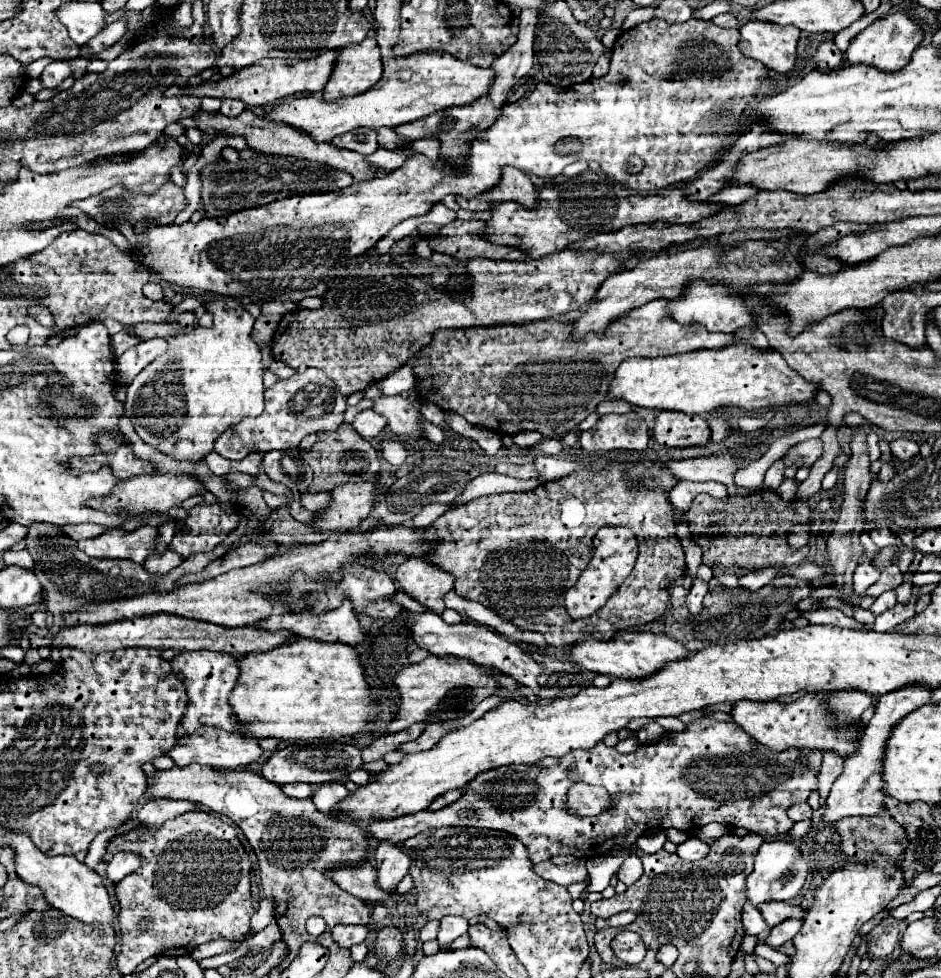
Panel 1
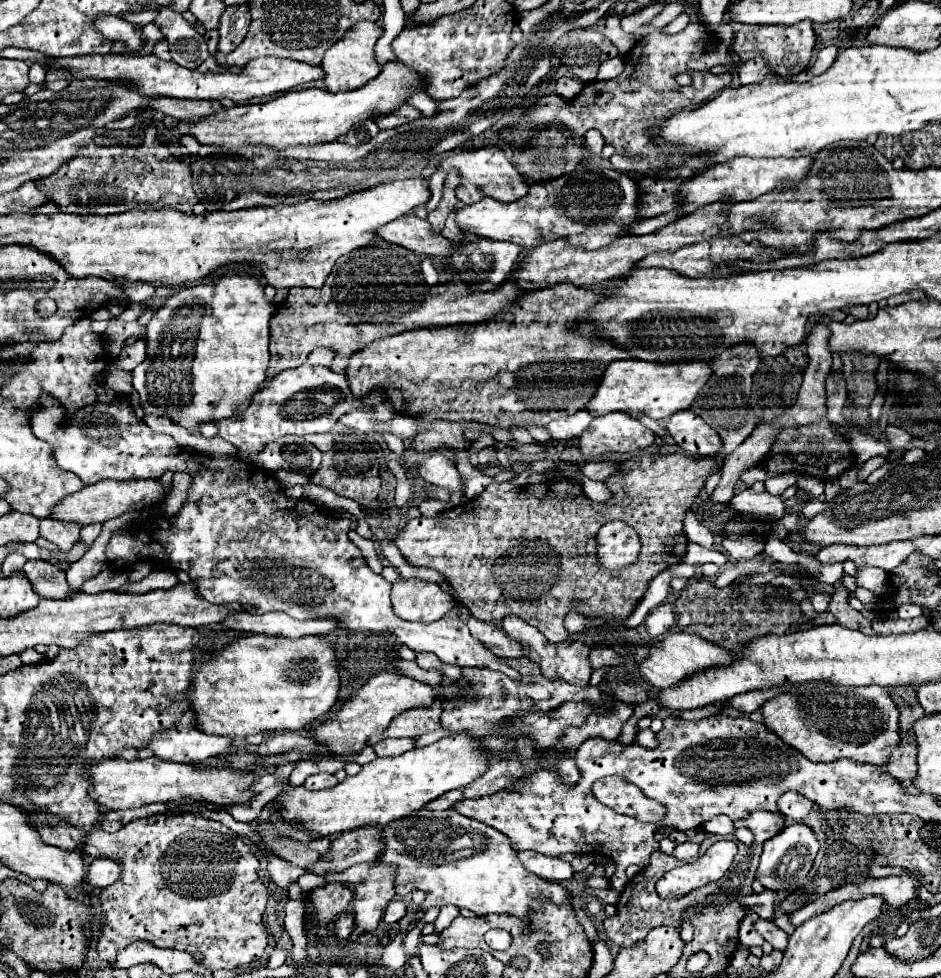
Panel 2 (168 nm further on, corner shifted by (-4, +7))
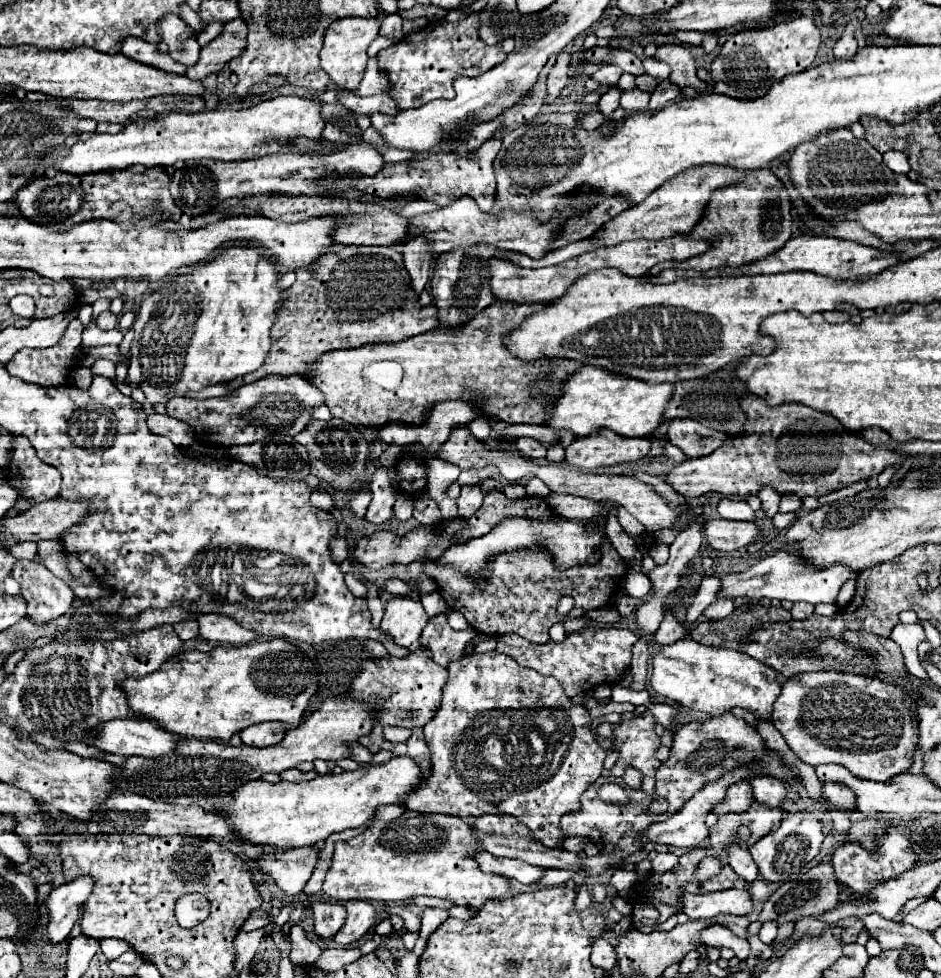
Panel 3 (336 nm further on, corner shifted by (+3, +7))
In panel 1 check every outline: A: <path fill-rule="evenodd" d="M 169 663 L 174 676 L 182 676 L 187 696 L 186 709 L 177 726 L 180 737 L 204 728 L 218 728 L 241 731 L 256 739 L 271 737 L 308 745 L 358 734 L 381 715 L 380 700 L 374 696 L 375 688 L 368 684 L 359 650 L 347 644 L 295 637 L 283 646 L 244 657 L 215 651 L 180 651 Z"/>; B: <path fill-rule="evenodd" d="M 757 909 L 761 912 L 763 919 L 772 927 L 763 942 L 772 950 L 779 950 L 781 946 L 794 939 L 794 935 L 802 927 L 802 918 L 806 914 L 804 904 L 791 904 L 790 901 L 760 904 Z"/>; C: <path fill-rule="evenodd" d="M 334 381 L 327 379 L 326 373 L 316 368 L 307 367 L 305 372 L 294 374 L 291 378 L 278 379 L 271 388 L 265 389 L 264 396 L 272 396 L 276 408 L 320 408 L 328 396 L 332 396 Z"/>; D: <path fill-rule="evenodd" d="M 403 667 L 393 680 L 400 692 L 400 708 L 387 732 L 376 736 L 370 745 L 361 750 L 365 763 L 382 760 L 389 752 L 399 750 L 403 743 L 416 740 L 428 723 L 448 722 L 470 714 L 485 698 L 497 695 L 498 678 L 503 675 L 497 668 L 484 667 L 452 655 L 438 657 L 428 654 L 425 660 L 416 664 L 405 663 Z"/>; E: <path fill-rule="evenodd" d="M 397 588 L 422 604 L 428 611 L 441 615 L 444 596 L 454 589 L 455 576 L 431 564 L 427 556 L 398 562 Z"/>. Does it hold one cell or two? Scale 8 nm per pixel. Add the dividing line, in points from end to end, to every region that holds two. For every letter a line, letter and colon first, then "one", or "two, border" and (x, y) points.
A: two, border (242, 657), (239, 661), (239, 675), (228, 699), (235, 716), (244, 724), (241, 730)
B: two, border (801, 918), (791, 916), (772, 927)
C: one
D: two, border (424, 725), (418, 722), (399, 731), (386, 732)
E: one

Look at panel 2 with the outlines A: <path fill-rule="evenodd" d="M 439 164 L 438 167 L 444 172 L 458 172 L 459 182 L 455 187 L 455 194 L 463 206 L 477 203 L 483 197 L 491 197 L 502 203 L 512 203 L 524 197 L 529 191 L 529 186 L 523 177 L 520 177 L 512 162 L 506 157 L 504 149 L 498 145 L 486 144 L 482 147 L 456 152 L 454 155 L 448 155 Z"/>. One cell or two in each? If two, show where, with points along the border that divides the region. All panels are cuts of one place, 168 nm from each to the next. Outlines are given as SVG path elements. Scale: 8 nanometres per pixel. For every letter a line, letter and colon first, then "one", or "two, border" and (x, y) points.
A: one

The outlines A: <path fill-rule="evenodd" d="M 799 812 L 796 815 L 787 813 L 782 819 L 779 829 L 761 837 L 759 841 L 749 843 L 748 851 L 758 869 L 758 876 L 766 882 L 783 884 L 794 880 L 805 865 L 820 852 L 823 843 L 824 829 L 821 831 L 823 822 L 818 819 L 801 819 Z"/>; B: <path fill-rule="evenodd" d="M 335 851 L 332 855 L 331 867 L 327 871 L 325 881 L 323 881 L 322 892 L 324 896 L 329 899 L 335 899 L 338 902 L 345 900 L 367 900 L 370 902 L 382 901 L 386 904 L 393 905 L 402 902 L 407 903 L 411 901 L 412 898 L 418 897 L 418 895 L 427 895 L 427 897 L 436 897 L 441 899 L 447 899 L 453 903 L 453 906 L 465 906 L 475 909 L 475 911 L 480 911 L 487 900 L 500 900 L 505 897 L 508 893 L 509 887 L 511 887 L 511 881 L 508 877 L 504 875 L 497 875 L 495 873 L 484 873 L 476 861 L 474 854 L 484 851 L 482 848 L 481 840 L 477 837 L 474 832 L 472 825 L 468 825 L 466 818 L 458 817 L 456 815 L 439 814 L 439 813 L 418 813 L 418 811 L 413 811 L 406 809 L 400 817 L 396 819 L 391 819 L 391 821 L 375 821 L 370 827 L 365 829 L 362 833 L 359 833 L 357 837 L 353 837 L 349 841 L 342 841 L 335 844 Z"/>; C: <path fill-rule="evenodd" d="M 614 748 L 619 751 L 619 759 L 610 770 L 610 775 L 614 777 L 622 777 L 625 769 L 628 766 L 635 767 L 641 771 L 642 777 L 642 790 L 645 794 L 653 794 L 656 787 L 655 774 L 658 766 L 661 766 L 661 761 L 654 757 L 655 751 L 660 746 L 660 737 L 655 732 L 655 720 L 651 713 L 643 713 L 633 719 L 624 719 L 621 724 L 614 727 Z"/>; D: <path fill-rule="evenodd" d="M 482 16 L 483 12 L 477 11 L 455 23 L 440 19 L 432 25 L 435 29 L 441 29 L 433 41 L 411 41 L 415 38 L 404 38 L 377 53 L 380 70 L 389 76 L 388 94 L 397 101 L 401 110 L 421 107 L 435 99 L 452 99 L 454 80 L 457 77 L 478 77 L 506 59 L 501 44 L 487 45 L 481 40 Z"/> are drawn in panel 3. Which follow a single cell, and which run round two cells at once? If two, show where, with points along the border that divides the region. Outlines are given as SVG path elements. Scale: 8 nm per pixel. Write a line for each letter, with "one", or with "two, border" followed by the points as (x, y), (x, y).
A: one
B: one
C: one
D: one

